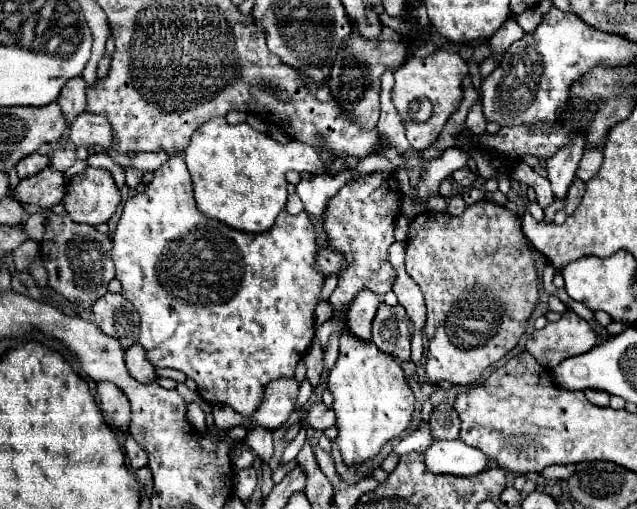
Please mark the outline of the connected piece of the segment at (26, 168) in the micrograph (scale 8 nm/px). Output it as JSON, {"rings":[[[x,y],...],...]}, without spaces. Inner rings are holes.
{"rings":[[[32,153],[28,157],[24,157],[18,165],[16,165],[16,171],[18,171],[18,177],[20,179],[26,179],[30,175],[36,175],[40,173],[42,169],[46,169],[50,165],[50,159],[46,155],[38,155],[38,153]]]}

